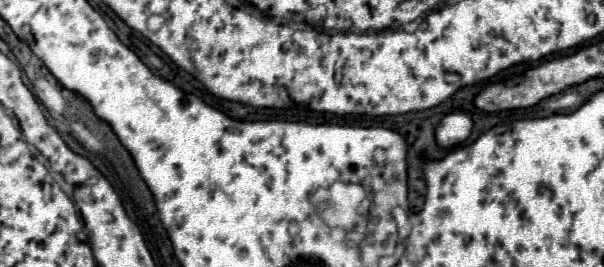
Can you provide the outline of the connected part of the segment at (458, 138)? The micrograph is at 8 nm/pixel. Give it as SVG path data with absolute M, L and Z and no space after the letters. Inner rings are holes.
M462 112L448 114L436 126L436 144L440 148L458 146L468 140L470 132L472 132L472 120L466 114Z

